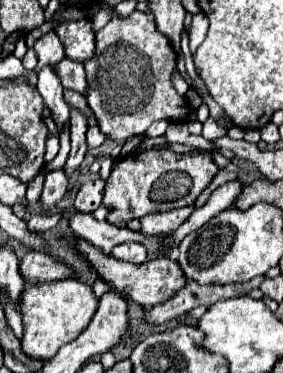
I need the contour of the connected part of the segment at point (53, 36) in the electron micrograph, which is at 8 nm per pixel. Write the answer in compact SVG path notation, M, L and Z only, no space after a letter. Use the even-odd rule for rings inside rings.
M48 32L44 34L36 44L34 50L38 50L38 66L36 70L40 70L44 64L56 64L60 62L64 56L60 56L60 38L56 32Z

